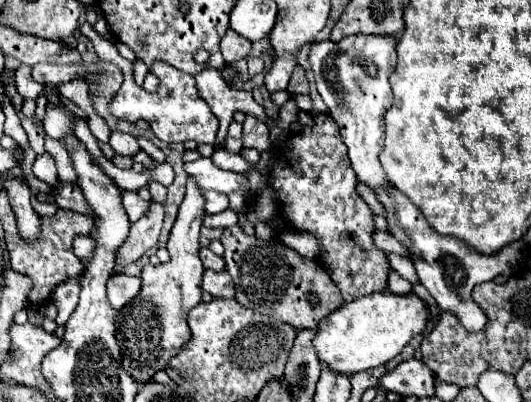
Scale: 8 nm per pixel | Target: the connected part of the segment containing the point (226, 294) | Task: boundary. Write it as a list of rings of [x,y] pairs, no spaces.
[[[204,271],[204,281],[202,281],[202,289],[208,291],[212,297],[216,299],[232,299],[234,297],[234,287],[232,287],[232,279],[226,271]]]

